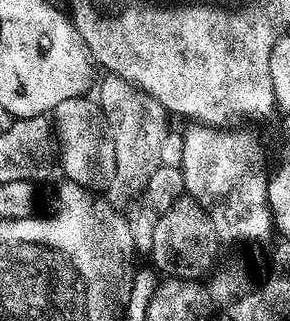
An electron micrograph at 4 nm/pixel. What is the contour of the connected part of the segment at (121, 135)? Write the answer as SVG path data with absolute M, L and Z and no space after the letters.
M117 76L106 77L101 86L98 85L98 90L97 103L108 122L111 151L115 154L109 194L112 199L125 197L129 200L144 193L148 179L165 162L163 154L169 113L155 98Z

